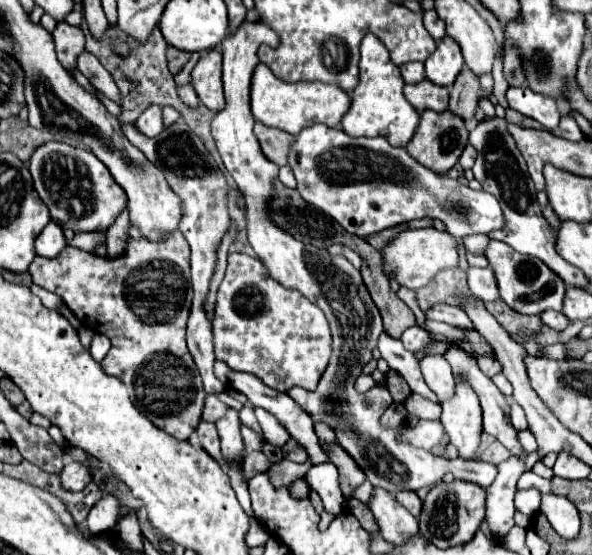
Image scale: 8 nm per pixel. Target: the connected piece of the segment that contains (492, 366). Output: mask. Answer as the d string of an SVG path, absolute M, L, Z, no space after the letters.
M480 355L477 357L477 363L480 370L489 378L501 372L501 364L493 356Z

